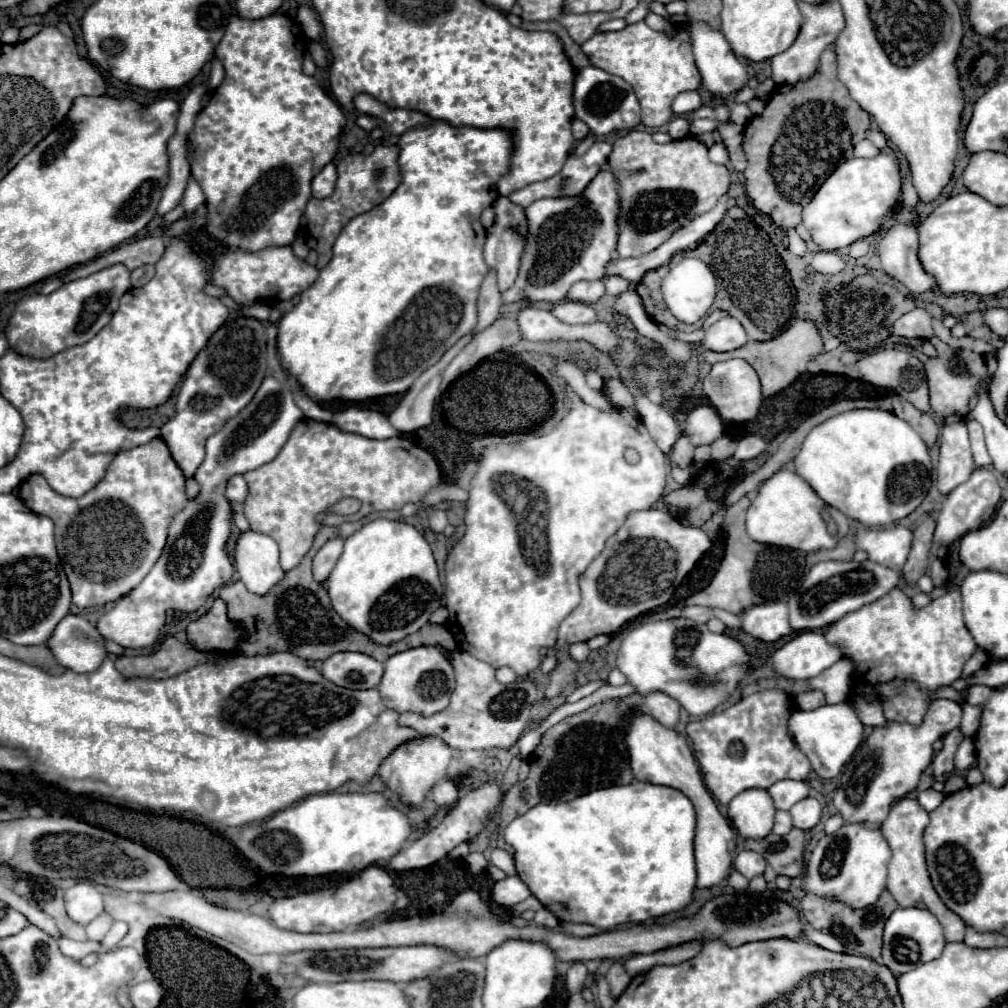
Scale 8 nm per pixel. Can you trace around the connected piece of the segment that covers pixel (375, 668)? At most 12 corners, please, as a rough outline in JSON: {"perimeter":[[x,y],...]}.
{"perimeter":[[336,653],[322,675],[346,689],[374,689],[382,663],[364,653]]}

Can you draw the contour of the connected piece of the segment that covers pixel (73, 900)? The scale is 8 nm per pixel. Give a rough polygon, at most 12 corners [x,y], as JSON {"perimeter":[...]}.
{"perimeter":[[96,883],[66,889],[68,917],[88,925],[104,911]]}

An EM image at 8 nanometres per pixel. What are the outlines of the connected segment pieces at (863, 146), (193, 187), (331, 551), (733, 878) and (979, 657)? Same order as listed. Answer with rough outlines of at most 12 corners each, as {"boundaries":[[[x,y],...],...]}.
{"boundaries":[[[860,141],[854,157],[874,157],[880,151],[870,141]],[[190,177],[182,197],[184,215],[204,205],[200,185]],[[330,539],[314,557],[314,579],[324,585],[342,551]],[[738,871],[728,877],[730,887],[736,893],[748,889],[748,879]],[[982,649],[964,665],[962,677],[982,669],[988,663],[988,653]]]}

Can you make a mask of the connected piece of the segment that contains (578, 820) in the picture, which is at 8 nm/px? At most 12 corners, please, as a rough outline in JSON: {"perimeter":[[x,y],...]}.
{"perimeter":[[636,781],[506,827],[558,921],[610,931],[696,891],[694,807]]}

